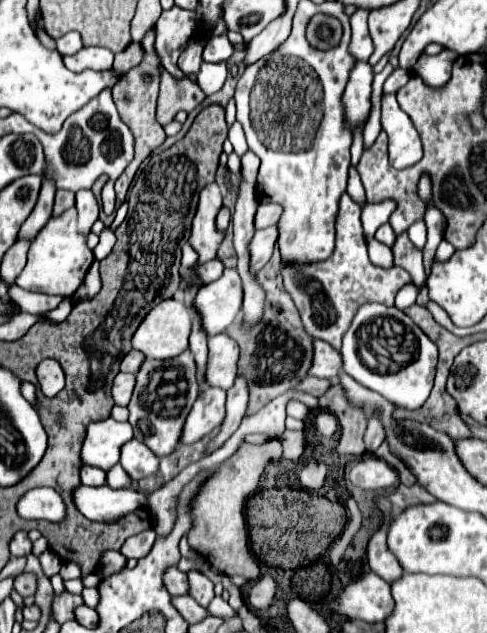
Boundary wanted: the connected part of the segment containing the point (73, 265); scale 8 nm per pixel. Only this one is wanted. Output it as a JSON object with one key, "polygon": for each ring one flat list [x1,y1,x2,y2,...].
{"polygon":[[70,208,58,218,50,218,46,226,38,232,38,246,30,246,28,250,28,262,20,276,16,278,16,284,24,290,42,292,42,294,60,294,60,296,72,296,78,286,82,284,88,268,94,262,92,250,86,246,86,238,80,234,76,224,76,210]]}

